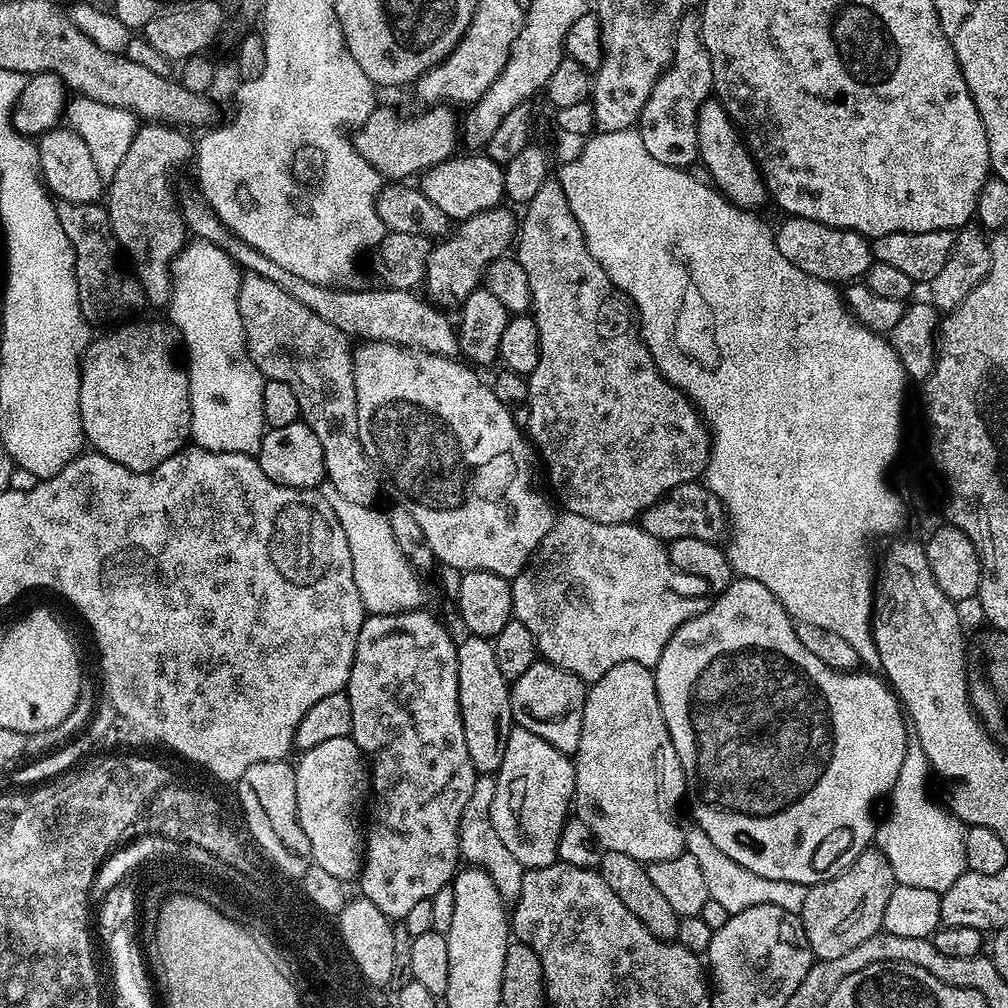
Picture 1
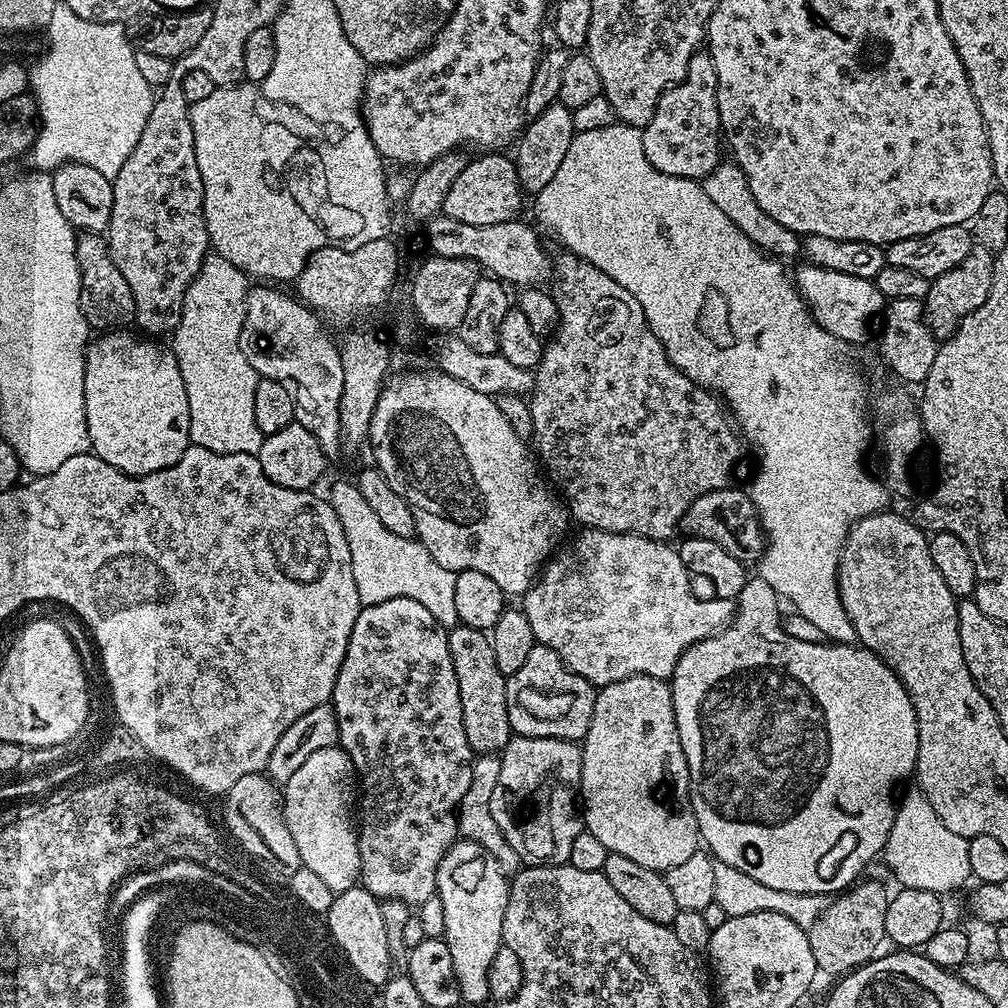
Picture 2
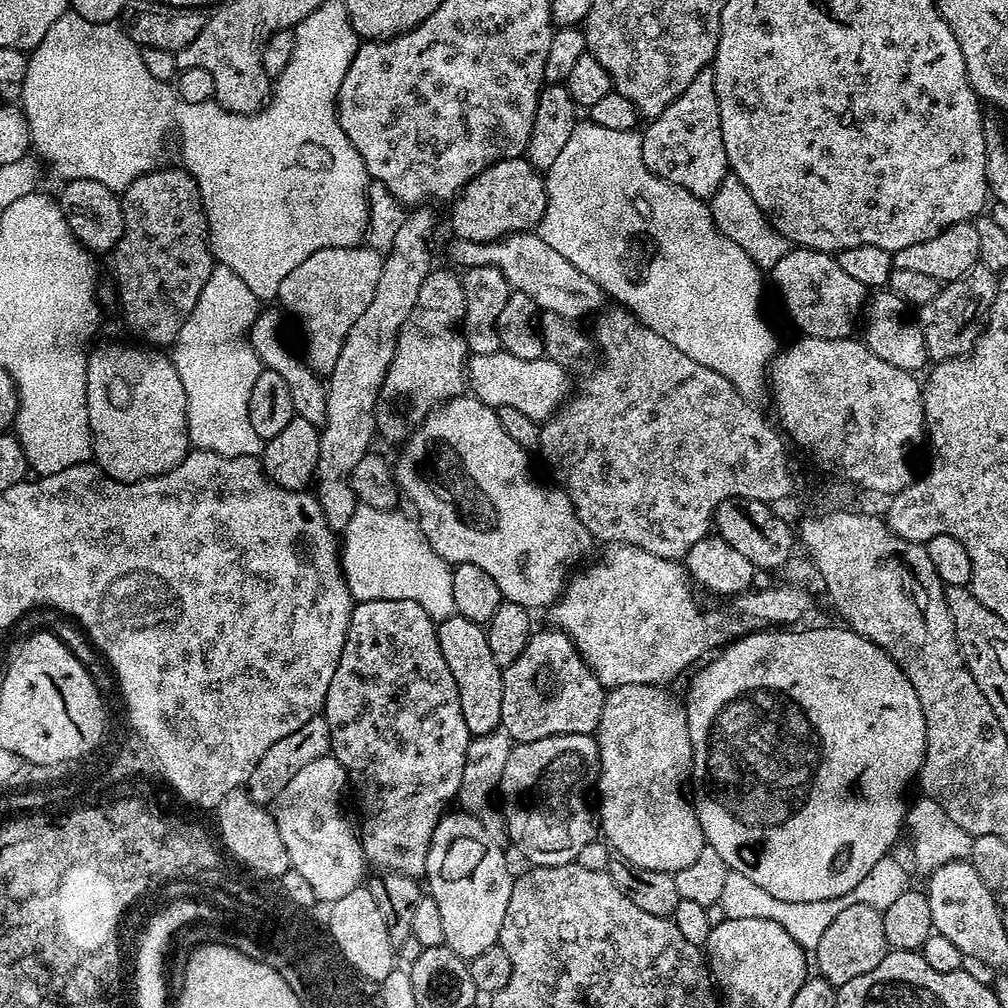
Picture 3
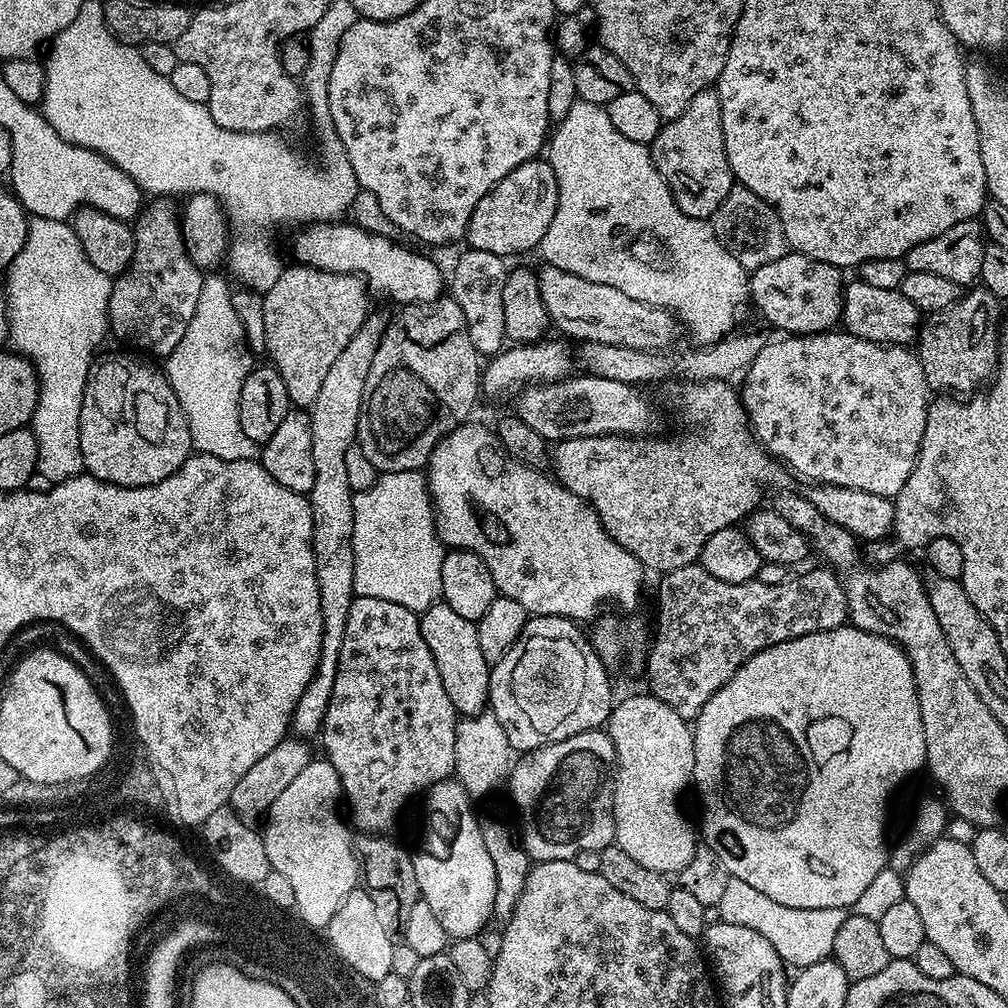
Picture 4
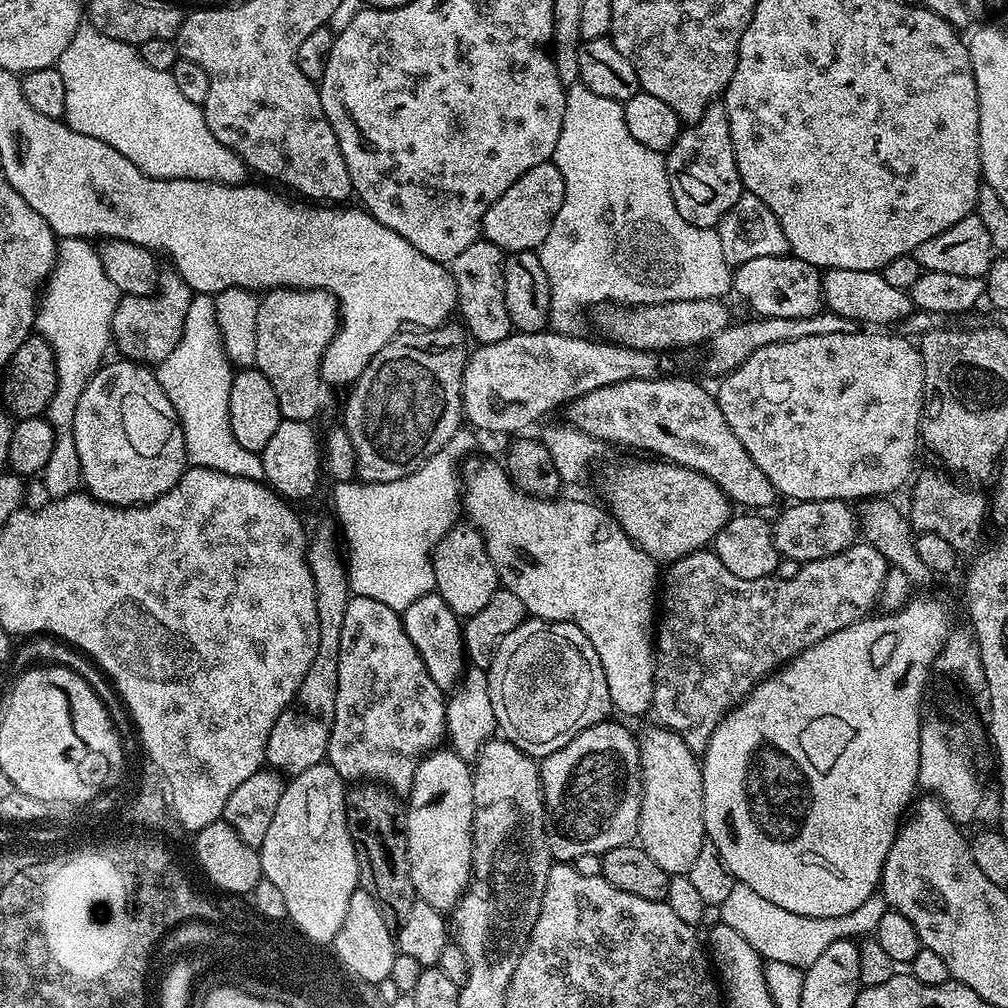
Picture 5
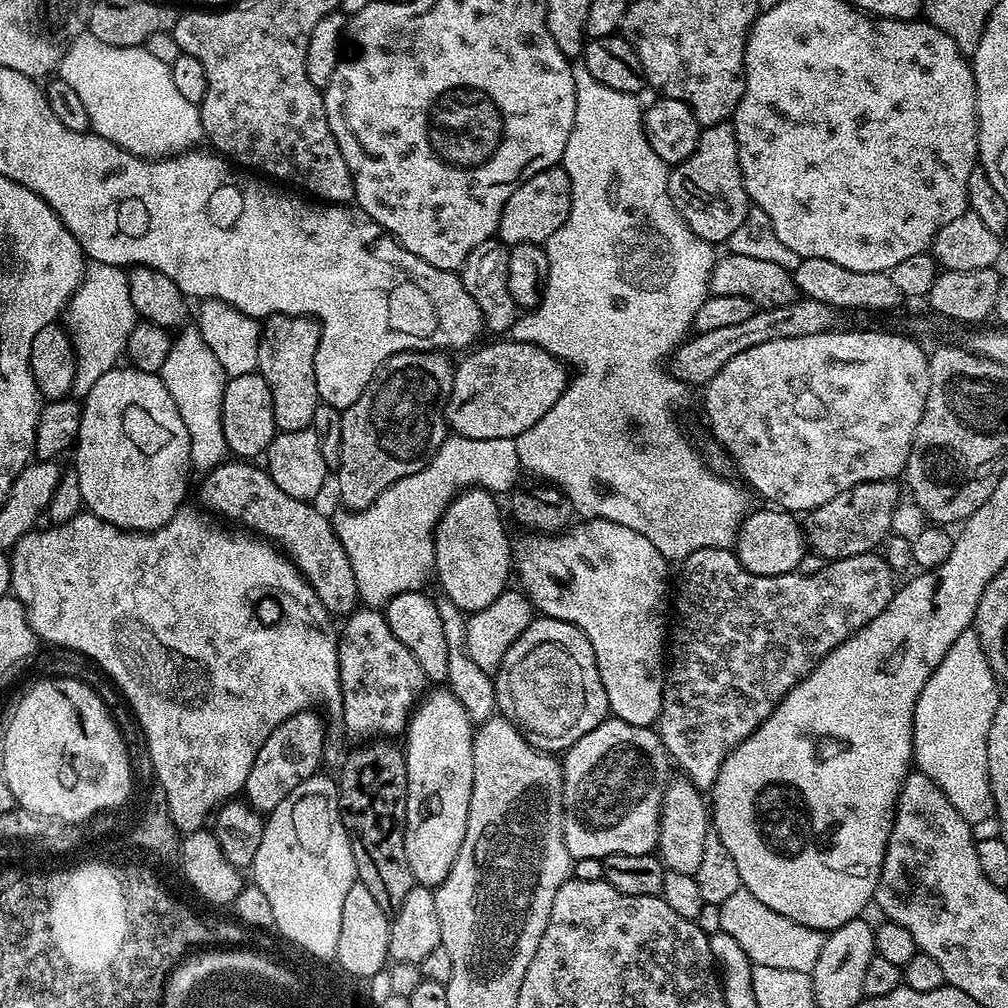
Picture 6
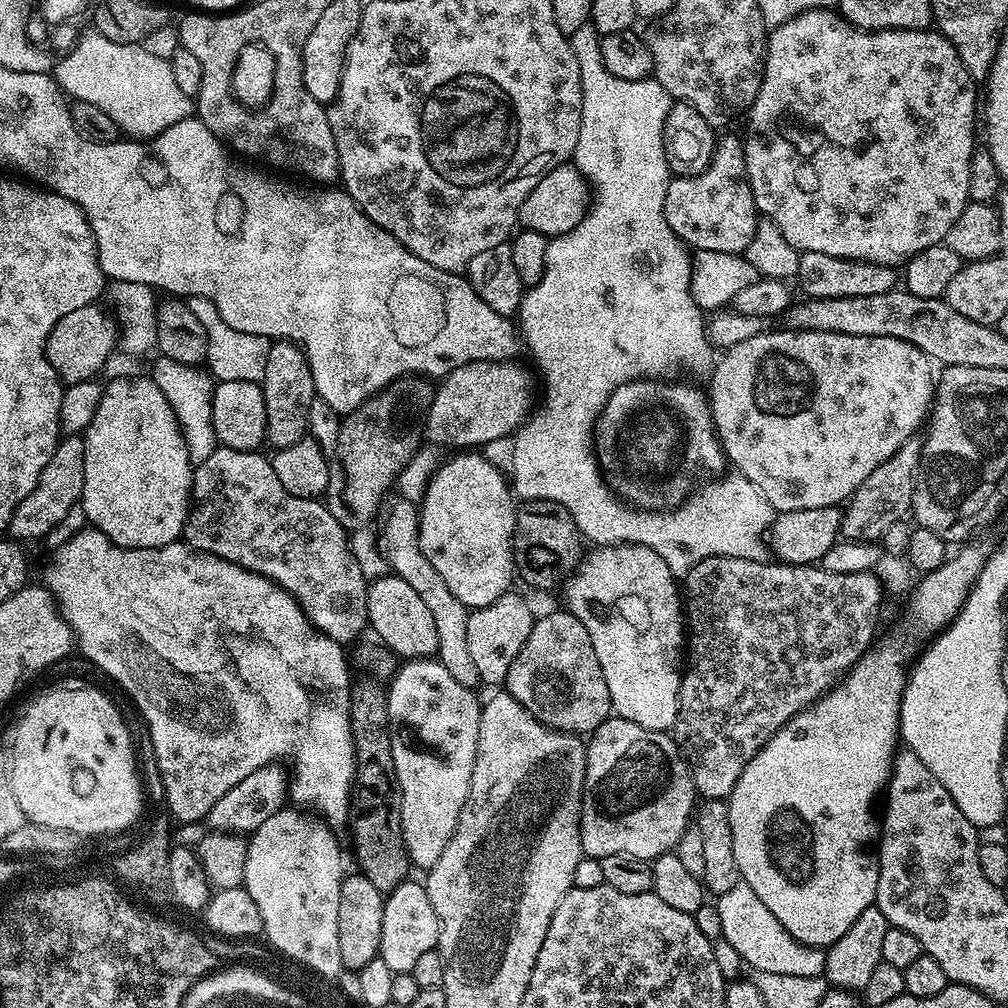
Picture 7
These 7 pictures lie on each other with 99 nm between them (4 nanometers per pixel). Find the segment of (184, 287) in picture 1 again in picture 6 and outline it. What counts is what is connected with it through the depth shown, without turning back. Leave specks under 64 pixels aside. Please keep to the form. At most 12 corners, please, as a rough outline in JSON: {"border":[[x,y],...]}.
{"border":[[196,326],[160,372],[200,474],[229,459],[226,375]]}

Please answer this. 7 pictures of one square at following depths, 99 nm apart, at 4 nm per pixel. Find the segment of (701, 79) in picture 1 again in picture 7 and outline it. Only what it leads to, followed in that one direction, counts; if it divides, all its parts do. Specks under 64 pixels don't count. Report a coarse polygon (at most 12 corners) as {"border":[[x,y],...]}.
{"border":[[743,139],[669,179],[664,213],[689,249],[744,254],[758,213]]}

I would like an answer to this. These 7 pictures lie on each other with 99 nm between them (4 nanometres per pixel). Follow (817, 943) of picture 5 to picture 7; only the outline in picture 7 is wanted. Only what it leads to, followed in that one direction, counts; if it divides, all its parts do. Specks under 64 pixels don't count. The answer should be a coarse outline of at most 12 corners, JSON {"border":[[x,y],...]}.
{"border":[[748,884],[718,897],[722,939],[749,969],[824,976]]}

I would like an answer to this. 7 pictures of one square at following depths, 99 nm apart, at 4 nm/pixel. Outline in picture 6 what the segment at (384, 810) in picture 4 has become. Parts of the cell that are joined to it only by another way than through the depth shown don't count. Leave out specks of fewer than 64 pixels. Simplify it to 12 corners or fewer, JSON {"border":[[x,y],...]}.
{"border":[[383,611],[338,632],[344,728],[399,737],[425,691],[422,666]]}

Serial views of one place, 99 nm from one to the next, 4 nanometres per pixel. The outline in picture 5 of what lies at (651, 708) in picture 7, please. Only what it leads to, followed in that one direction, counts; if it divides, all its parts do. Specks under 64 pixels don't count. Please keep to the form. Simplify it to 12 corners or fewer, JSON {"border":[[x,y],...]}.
{"border":[[503,463],[462,512],[528,616],[578,626],[613,709],[654,698],[657,561]]}

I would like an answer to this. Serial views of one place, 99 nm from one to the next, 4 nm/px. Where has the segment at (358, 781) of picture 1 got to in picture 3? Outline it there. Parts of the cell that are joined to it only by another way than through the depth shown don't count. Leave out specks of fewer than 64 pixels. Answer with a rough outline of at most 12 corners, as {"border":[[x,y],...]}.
{"border":[[329,754],[274,802],[289,865],[320,902],[366,876]]}

